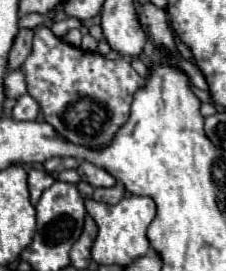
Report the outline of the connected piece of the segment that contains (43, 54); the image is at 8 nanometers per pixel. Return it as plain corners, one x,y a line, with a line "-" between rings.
49,27
35,29
33,49
23,63
27,77
27,93
39,103
43,117
57,133
71,143
85,143
85,147
105,147
117,133
117,127
129,119
133,93
141,87
141,75
127,59
105,59
99,53
77,49
57,39

